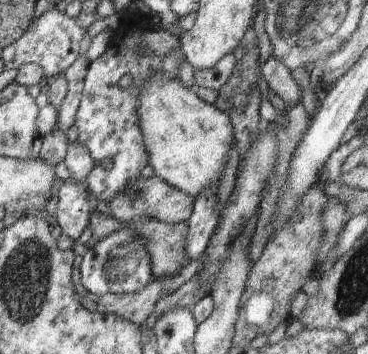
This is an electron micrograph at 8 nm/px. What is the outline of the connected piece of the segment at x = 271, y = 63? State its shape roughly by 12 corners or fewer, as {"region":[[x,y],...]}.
{"region":[[276,57],[261,66],[270,90],[294,105],[302,89]]}

